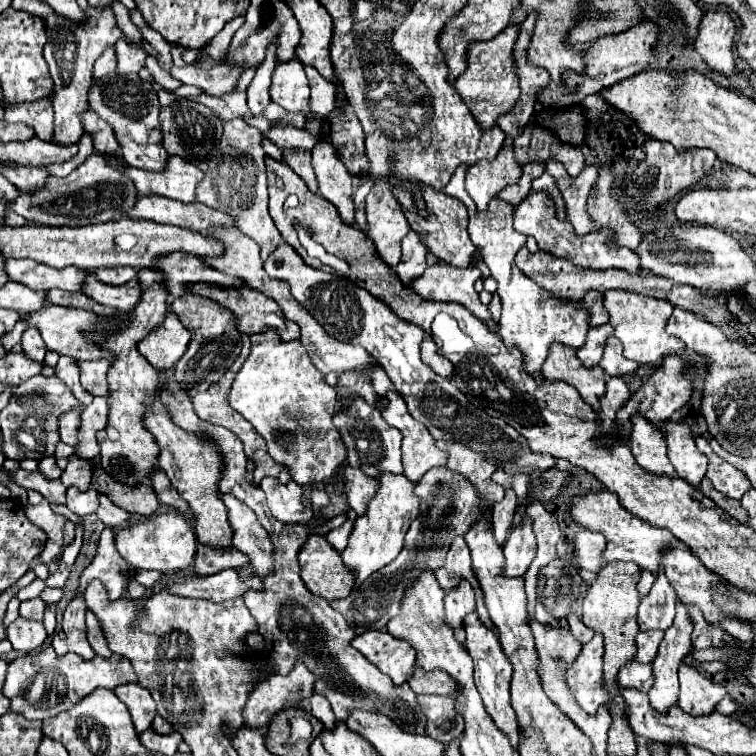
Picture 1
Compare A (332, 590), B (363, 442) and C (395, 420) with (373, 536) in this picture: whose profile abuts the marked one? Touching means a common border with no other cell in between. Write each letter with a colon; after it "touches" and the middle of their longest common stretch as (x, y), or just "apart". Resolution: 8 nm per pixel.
A: touches (349, 568)
B: touches (388, 471)
C: touches (408, 478)

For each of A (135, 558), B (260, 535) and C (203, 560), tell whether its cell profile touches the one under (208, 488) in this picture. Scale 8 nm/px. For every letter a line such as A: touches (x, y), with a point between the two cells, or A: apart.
A: touches (194, 531)
B: touches (227, 515)
C: touches (214, 546)

